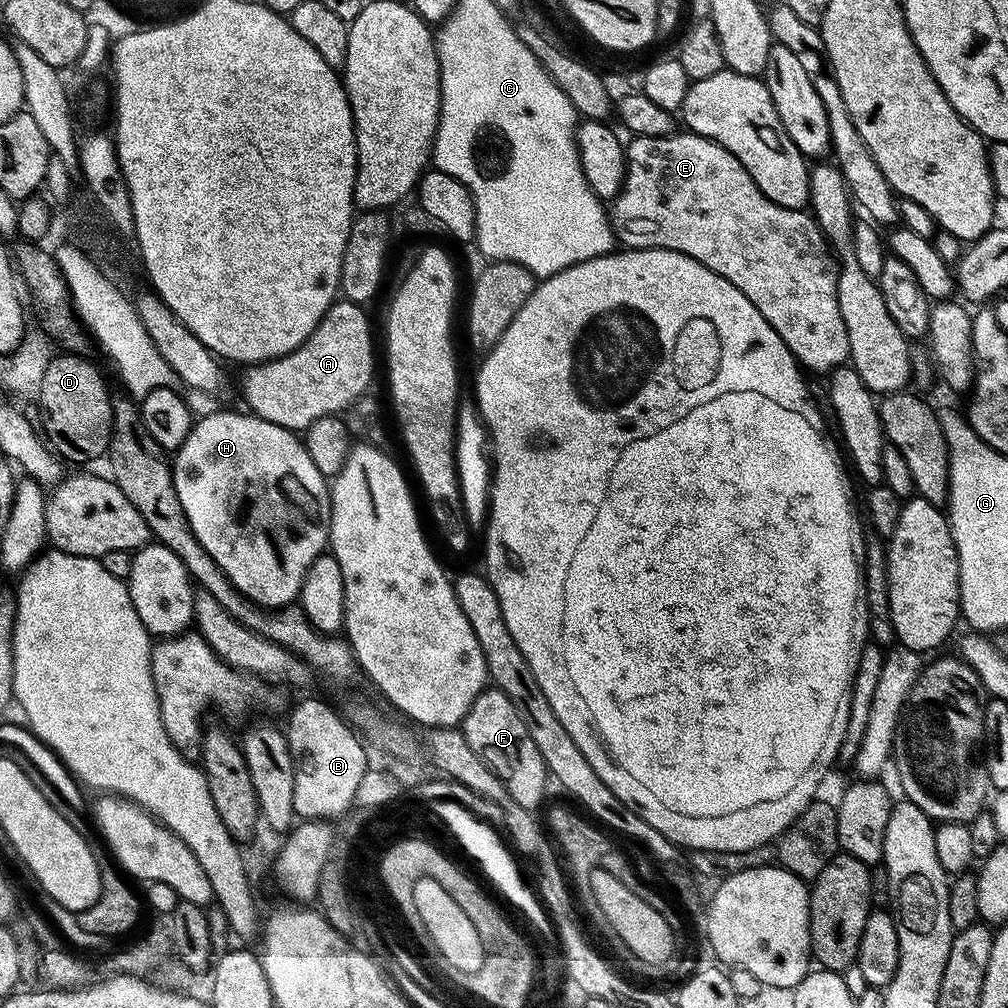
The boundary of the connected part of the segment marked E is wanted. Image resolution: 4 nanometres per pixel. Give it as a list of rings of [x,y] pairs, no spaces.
[[[695,134],[680,135],[637,136],[630,140],[631,143],[627,143],[625,177],[621,183],[619,194],[611,201],[608,210],[609,224],[612,226],[615,239],[619,243],[621,241],[623,243],[621,245],[630,250],[656,248],[686,254],[690,258],[694,258],[694,262],[702,262],[702,266],[706,266],[710,270],[714,270],[714,274],[726,278],[726,282],[730,282],[730,286],[738,286],[738,290],[742,290],[742,294],[746,294],[746,298],[750,298],[750,302],[754,302],[758,314],[762,314],[762,318],[766,318],[766,322],[770,322],[770,326],[782,338],[782,342],[786,342],[786,346],[796,357],[796,363],[800,365],[801,369],[807,370],[809,373],[812,371],[831,374],[835,368],[845,367],[850,360],[850,338],[846,334],[846,322],[842,322],[842,310],[838,310],[838,282],[836,281],[838,261],[828,241],[824,239],[824,233],[821,232],[820,225],[816,223],[816,217],[798,208],[787,208],[770,202],[770,198],[766,198],[766,194],[762,194],[762,190],[758,190],[758,186],[754,182],[754,178],[750,178],[746,166],[742,166],[742,162],[738,162],[738,158],[734,158],[734,154],[730,154],[730,150],[726,150],[715,140],[708,140],[705,136]]]

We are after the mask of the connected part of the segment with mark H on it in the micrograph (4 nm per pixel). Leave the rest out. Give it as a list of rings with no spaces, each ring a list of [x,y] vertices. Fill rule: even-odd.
[[[244,410],[241,412],[212,412],[209,416],[202,417],[200,421],[197,419],[191,425],[185,440],[175,450],[171,465],[174,490],[178,490],[178,499],[182,501],[182,510],[186,510],[186,518],[190,521],[195,537],[202,543],[206,552],[214,558],[215,564],[232,580],[232,585],[242,595],[247,596],[262,608],[275,610],[293,603],[300,595],[306,570],[314,562],[314,558],[325,555],[326,549],[329,547],[330,535],[330,484],[326,477],[320,473],[318,466],[314,466],[314,461],[311,460],[310,454],[304,448],[303,439],[288,428],[278,426],[274,422],[266,422],[260,416],[251,415]]]

